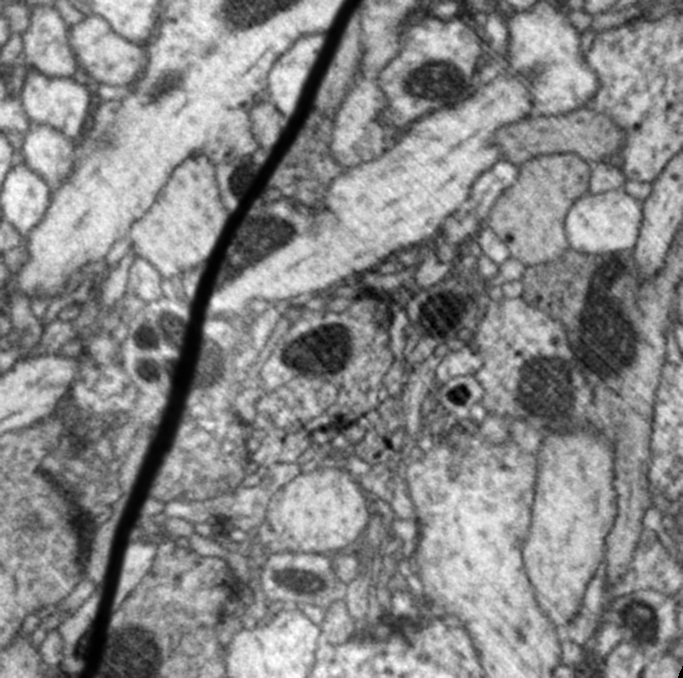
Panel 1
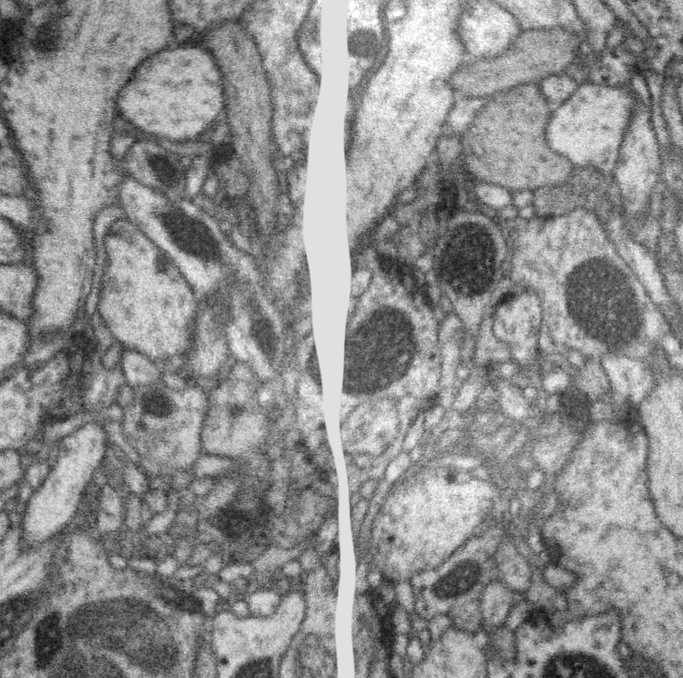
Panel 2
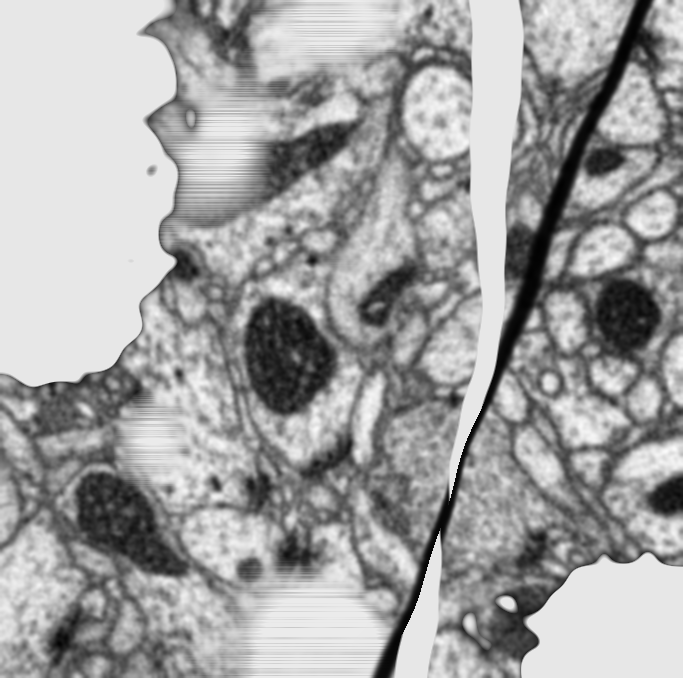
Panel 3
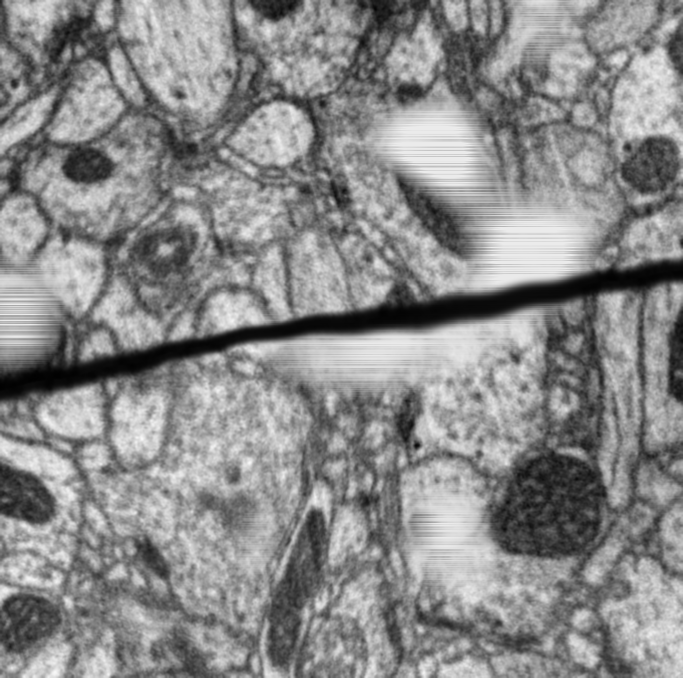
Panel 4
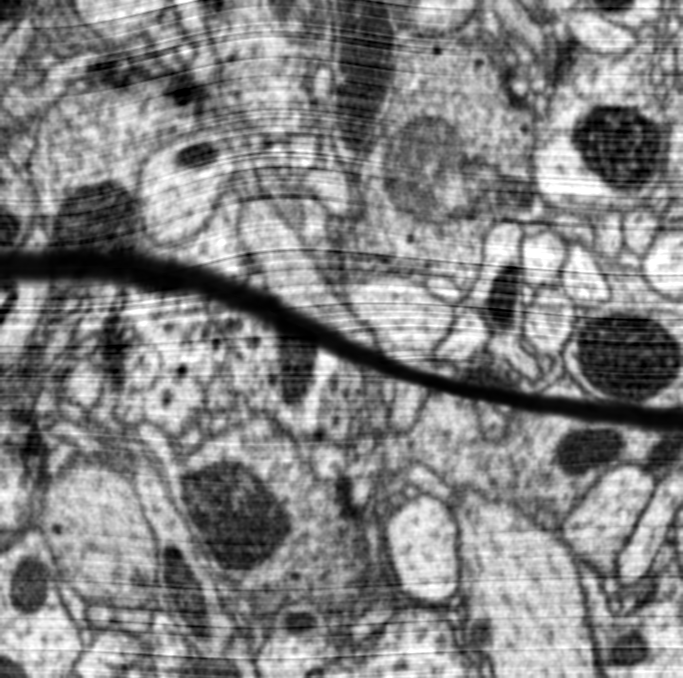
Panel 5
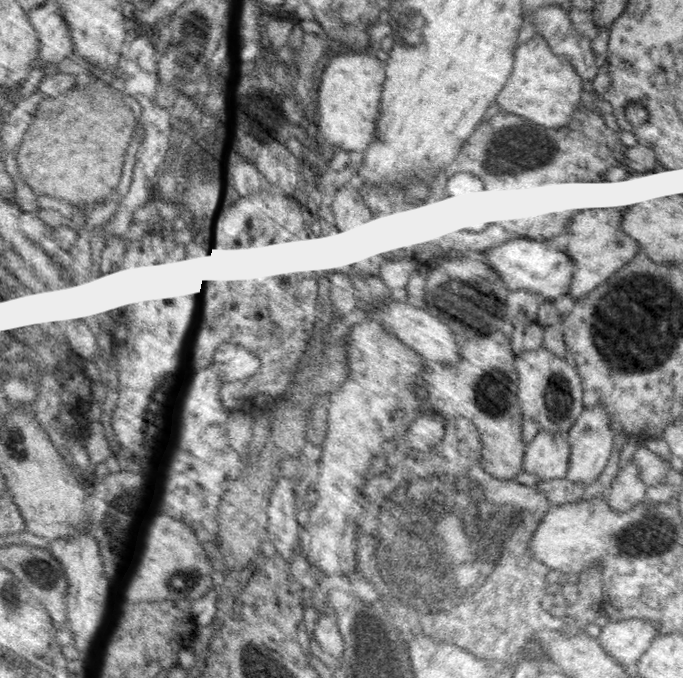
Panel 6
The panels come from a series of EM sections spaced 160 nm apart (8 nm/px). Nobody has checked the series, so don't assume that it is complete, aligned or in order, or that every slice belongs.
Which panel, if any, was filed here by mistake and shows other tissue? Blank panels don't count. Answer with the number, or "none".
none

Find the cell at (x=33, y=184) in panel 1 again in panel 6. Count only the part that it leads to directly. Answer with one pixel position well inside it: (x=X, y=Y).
(x=591, y=441)

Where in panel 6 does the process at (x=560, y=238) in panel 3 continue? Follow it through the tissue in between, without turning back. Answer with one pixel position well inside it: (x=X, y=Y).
(x=485, y=388)

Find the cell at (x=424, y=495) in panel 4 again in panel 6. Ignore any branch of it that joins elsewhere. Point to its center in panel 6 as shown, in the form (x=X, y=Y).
(x=160, y=557)

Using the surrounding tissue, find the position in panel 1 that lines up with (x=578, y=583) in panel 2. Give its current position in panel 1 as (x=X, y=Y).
(x=440, y=638)

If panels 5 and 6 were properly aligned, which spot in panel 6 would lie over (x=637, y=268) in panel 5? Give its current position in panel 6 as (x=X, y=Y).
(x=668, y=430)

